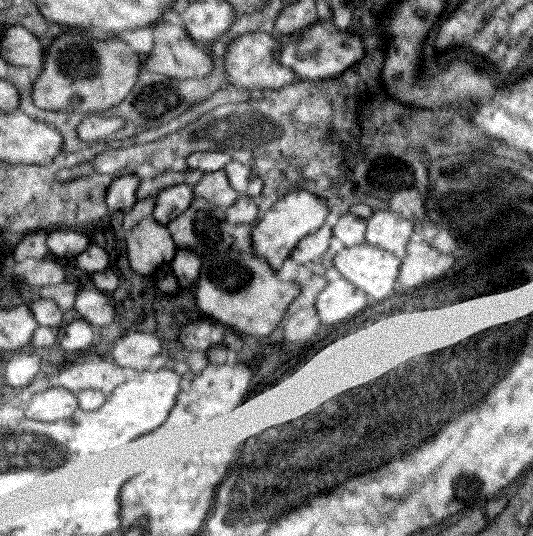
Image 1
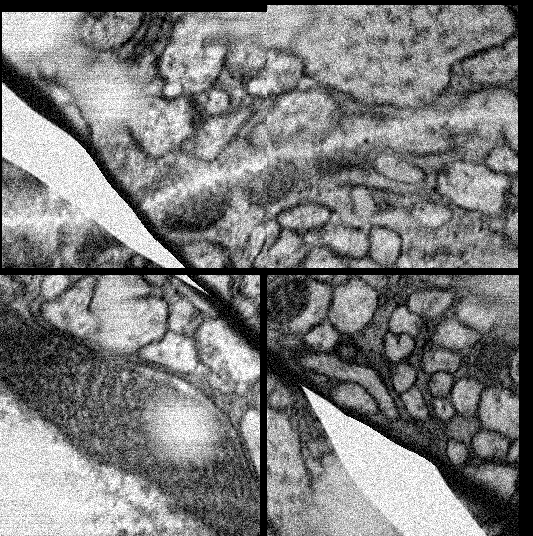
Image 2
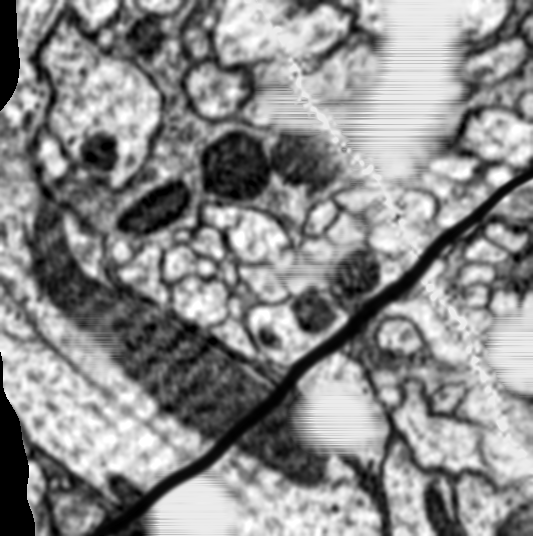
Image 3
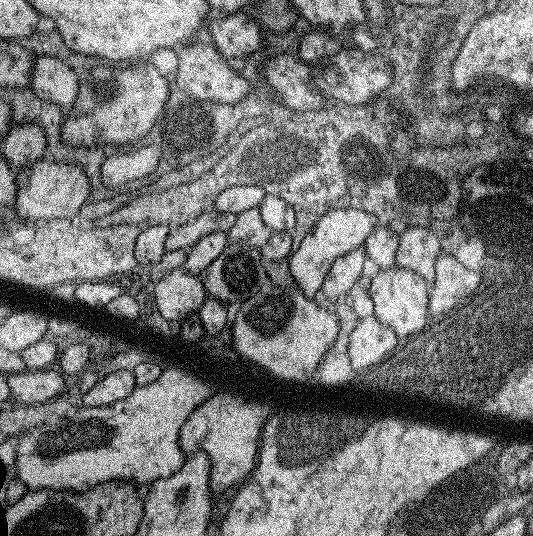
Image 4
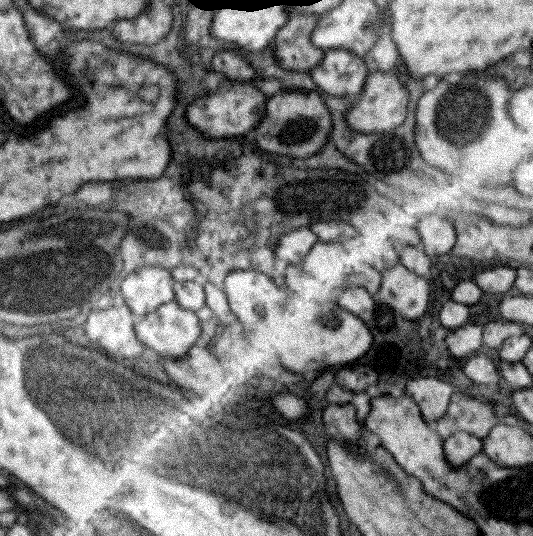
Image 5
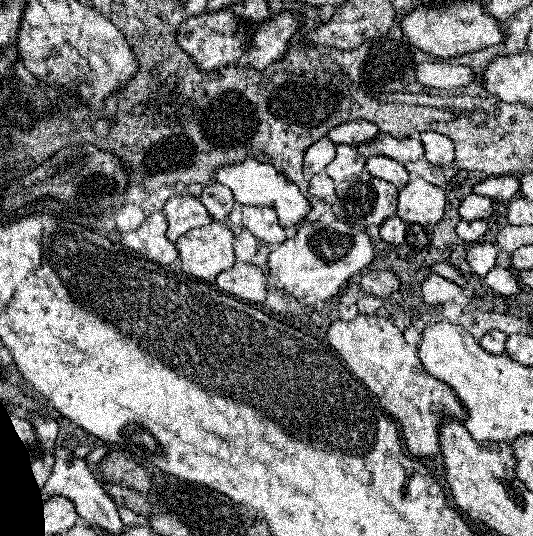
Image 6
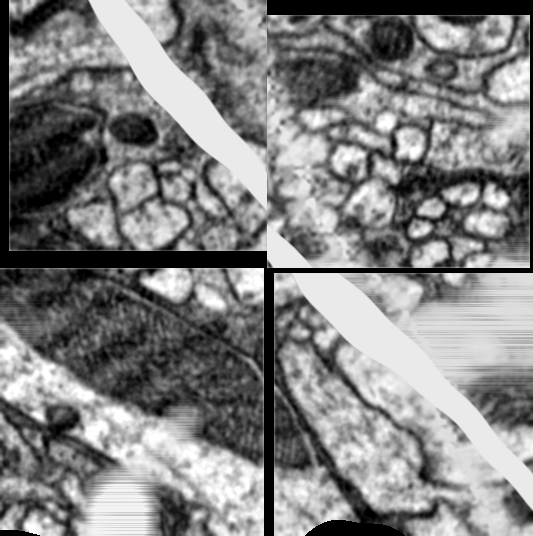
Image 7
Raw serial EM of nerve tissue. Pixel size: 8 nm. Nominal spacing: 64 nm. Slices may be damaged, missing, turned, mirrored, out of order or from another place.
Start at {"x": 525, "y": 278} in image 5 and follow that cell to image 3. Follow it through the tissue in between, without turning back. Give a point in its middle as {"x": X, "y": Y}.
{"x": 511, "y": 239}

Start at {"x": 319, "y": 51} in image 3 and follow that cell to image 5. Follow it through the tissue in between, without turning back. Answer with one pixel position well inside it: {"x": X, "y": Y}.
{"x": 342, "y": 73}

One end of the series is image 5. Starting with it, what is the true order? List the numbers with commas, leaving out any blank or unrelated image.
5, 7, 1, 4, 6, 2, 3

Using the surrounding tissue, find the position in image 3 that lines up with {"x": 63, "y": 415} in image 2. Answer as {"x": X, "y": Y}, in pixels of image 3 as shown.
{"x": 148, "y": 380}

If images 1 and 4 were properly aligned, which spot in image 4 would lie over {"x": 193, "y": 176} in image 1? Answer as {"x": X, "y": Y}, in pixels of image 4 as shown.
{"x": 224, "y": 218}

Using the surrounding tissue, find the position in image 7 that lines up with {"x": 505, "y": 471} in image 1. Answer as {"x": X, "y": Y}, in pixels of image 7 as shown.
{"x": 17, "y": 403}

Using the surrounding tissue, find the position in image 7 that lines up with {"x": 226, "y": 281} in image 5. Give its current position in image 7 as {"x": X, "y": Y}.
{"x": 215, "y": 173}

